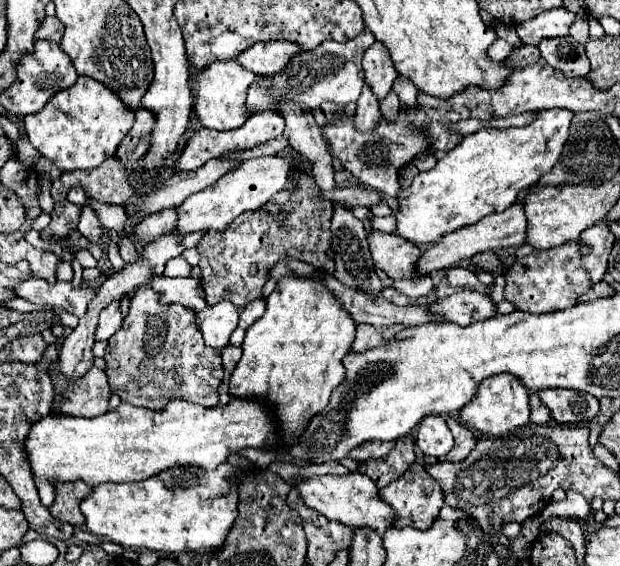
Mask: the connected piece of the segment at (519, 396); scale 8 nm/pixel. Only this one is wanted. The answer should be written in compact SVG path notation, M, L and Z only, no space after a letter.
M501 373L497 377L489 377L487 381L483 381L479 385L479 391L473 397L473 401L461 409L461 419L467 425L479 429L485 435L495 435L495 437L527 425L529 417L531 417L529 389L521 381L515 381L515 377L511 377L507 373Z

